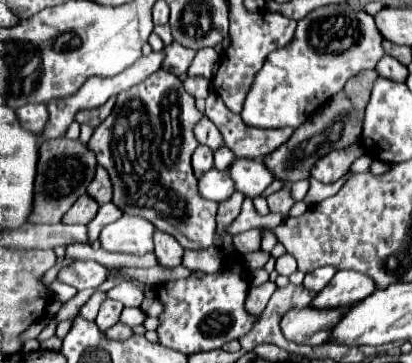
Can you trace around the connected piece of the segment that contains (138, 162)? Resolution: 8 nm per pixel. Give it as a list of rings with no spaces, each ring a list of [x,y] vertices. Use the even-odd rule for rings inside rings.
[[[163,69],[155,71],[143,83],[117,95],[111,115],[95,129],[87,147],[97,155],[97,161],[107,169],[113,183],[113,203],[125,215],[139,215],[151,221],[157,229],[171,233],[187,249],[205,249],[215,243],[217,203],[207,201],[197,193],[197,179],[191,169],[191,155],[199,145],[193,135],[193,125],[203,117],[197,111],[195,99],[185,93],[181,81]]]

